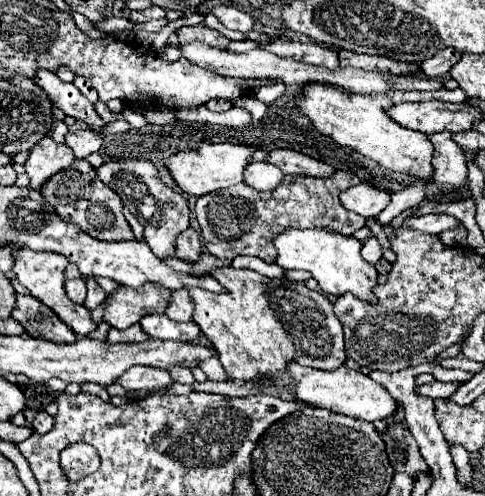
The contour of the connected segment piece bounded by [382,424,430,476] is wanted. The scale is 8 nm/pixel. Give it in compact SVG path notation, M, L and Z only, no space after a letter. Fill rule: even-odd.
M404 424L388 426L388 432L382 436L382 440L386 444L390 464L394 466L396 472L406 472L408 476L418 476L420 472L430 470L418 450L414 436L410 434L410 430Z

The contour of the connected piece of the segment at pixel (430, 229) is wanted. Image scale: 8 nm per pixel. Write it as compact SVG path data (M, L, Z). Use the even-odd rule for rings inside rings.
M426 214L426 216L418 216L418 218L408 218L406 226L416 228L420 232L428 232L428 234L440 234L444 230L460 226L460 220L456 220L454 216L448 216L448 214Z

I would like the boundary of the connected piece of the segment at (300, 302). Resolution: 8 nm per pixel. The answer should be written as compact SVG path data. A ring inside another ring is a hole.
M220 268L212 276L228 294L190 290L194 300L194 322L214 344L218 358L230 378L270 380L276 386L290 386L288 362L316 370L334 370L346 362L342 322L334 316L332 302L304 284L270 280L252 270Z

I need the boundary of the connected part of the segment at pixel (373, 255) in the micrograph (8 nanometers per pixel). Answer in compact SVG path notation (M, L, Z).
M370 236L364 240L364 248L362 248L362 256L366 260L370 260L372 264L376 264L382 258L382 244L378 242L376 236Z

